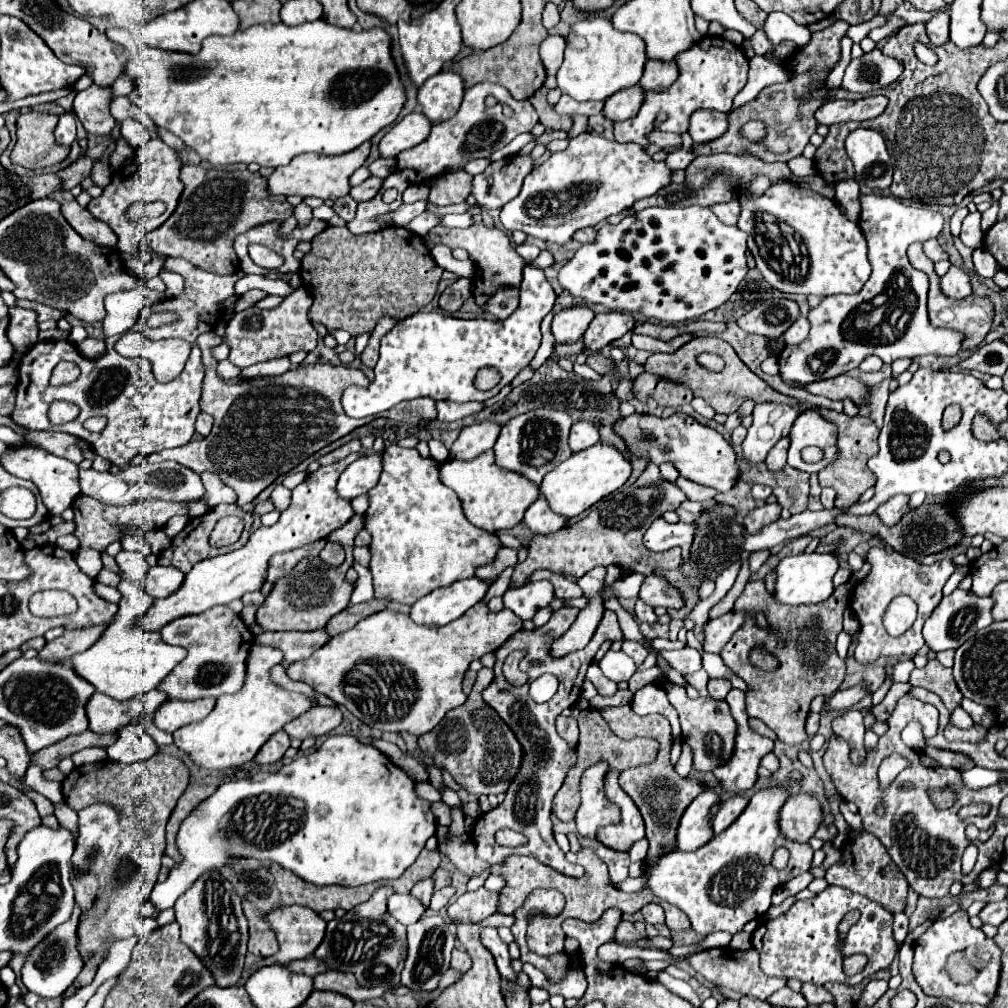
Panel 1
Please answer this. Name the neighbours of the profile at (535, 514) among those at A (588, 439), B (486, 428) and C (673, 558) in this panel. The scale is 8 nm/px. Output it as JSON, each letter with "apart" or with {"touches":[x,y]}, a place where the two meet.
{"A":"apart","B":"apart","C":{"touches":[551,532]}}

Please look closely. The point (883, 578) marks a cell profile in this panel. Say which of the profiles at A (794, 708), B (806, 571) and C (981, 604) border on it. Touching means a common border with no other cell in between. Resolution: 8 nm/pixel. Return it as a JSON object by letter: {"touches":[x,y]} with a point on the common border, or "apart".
{"A":{"touches":[852,594]},"B":"apart","C":{"touches":[928,617]}}

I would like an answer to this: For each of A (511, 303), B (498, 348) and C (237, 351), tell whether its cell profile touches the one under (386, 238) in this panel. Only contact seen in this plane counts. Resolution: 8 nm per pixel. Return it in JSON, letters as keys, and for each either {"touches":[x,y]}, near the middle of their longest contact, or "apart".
{"A":"apart","B":{"touches":[413,314]},"C":{"touches":[311,304]}}

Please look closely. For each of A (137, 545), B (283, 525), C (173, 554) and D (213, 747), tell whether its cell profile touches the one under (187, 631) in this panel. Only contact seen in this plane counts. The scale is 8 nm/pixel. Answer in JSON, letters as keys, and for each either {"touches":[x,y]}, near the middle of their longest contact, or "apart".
{"A":"apart","B":{"touches":[191,614]},"C":"apart","D":{"touches":[245,676]}}

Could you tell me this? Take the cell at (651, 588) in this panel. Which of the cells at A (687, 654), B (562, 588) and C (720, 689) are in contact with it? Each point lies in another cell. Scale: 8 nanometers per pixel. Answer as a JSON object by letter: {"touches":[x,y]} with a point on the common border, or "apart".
{"A":"apart","B":"apart","C":"apart"}

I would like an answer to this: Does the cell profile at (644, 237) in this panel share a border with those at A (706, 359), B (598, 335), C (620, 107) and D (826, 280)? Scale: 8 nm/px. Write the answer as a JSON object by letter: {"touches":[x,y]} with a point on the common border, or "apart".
{"A":"apart","B":{"touches":[620,311]},"C":"apart","D":{"touches":[745,233]}}

